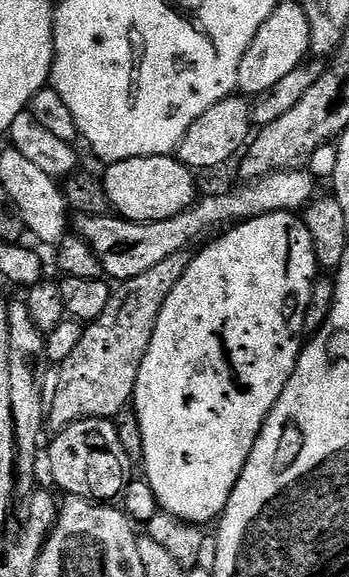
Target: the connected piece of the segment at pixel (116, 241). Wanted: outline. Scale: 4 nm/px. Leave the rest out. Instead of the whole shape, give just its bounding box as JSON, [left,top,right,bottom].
[71,168,319,283]

